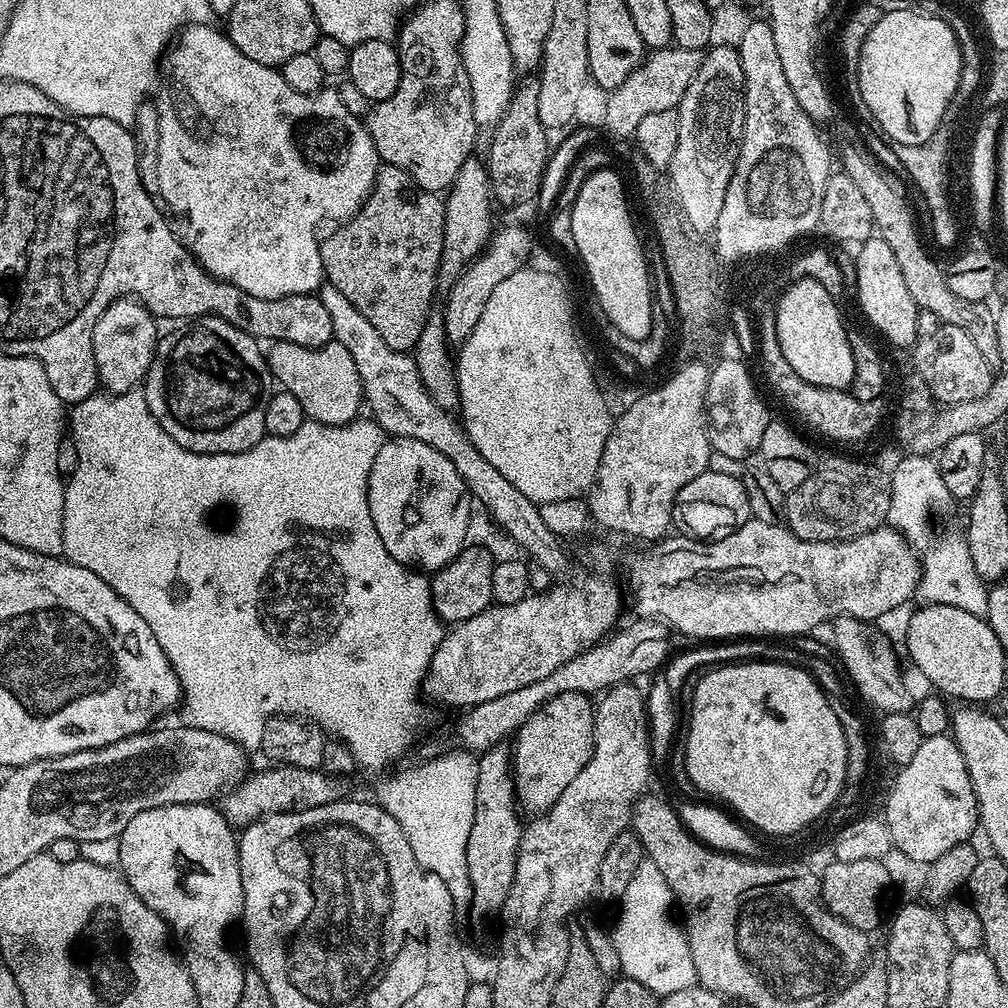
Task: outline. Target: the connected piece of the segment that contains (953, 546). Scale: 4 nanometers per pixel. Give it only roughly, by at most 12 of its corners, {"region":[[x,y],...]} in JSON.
{"region":[[948,528],[922,548],[918,596],[987,617],[963,531]]}

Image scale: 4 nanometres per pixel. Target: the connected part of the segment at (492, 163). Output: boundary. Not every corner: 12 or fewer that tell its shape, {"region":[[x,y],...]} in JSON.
{"region":[[539,79],[512,89],[486,167],[497,205],[528,204],[549,167]]}

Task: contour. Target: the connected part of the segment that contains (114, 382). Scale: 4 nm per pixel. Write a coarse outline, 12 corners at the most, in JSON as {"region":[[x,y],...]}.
{"region":[[135,298],[113,300],[94,322],[99,387],[143,385],[157,317]]}

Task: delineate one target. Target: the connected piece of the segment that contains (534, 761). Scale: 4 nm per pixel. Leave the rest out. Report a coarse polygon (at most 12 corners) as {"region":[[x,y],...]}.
{"region":[[555,696],[512,742],[517,803],[547,812],[593,755],[595,707]]}

